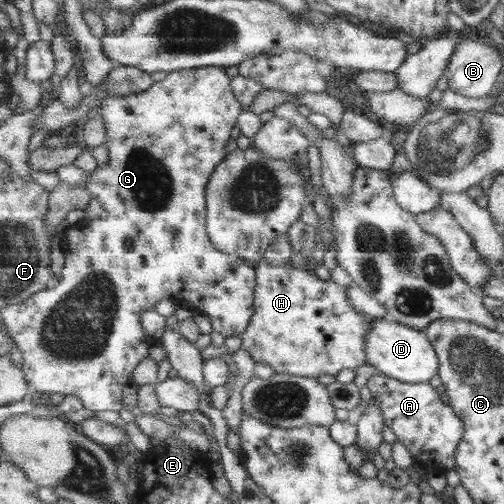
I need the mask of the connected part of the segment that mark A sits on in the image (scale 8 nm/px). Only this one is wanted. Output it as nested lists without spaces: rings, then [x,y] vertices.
[[[383,372],[375,374],[367,384],[372,397],[377,397],[383,407],[385,424],[393,431],[397,441],[405,444],[415,457],[416,465],[427,472],[444,474],[456,469],[455,456],[459,444],[466,436],[465,421],[445,404],[441,394],[429,382],[403,382]]]

